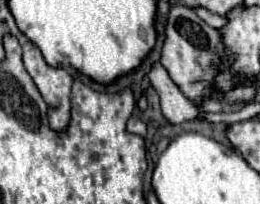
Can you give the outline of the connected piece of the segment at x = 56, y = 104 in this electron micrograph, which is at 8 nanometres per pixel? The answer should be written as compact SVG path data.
M38 47L24 49L24 67L36 83L42 99L48 105L50 129L64 133L70 123L70 87L72 77L66 69L54 69L46 65Z

